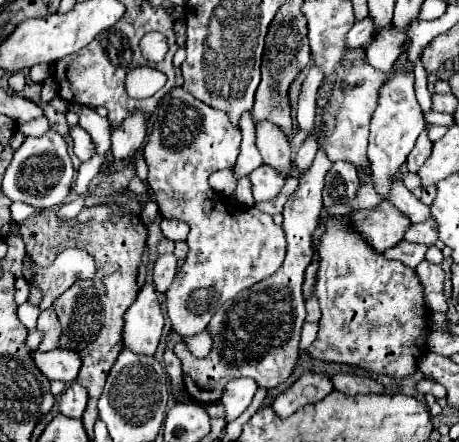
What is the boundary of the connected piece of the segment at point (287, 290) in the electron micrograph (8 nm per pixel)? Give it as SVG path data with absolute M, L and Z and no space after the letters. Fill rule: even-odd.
M316 154L310 170L300 178L298 190L284 206L284 222L282 230L288 242L286 258L278 272L260 280L258 284L242 290L232 300L228 300L210 320L208 334L212 336L212 350L206 358L196 358L186 342L178 342L174 346L176 356L182 360L184 386L188 396L198 404L218 402L224 394L224 388L234 378L254 378L258 386L276 388L290 374L298 360L298 340L300 330L306 318L304 310L304 294L302 280L304 270L312 262L312 234L322 218L322 188L324 174L330 170L332 162L324 158L324 154Z

